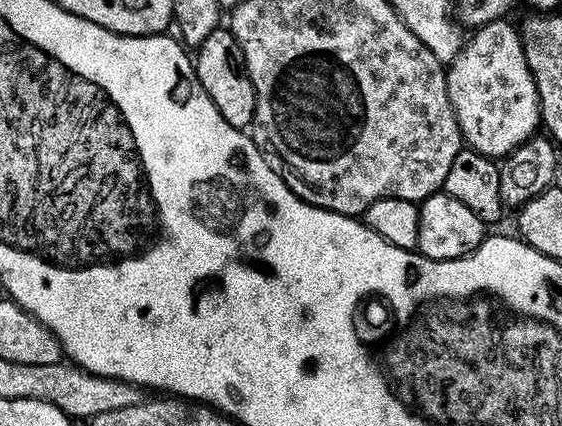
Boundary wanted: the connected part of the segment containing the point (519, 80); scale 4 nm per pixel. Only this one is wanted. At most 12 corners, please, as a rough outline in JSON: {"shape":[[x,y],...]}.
{"shape":[[517,26],[477,28],[446,67],[465,146],[501,161],[542,110]]}

